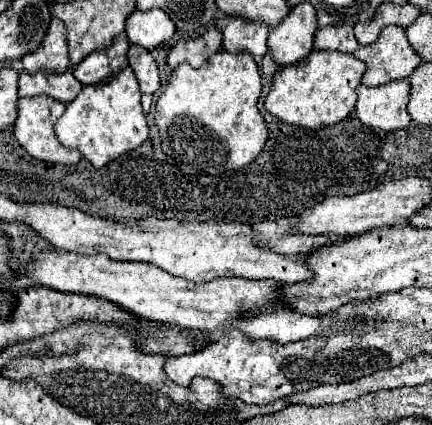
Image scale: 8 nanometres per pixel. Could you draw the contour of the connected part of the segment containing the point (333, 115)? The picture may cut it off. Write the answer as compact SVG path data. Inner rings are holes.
M312 50L300 64L284 66L274 74L270 92L264 100L266 110L286 124L300 128L328 128L342 122L354 110L356 86L366 72L366 64L344 52Z

